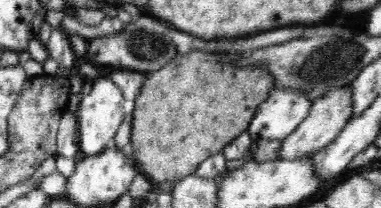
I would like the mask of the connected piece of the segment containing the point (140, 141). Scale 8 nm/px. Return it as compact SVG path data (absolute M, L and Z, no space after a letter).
M193 51L169 61L163 69L148 72L144 76L139 95L134 99L131 124L131 148L135 150L135 158L139 171L153 185L165 181L179 181L193 171L211 155L215 155L248 128L255 116L255 105L267 99L267 91L271 89L273 79L267 71L261 69L239 69L225 61L223 57L215 57L209 53Z

